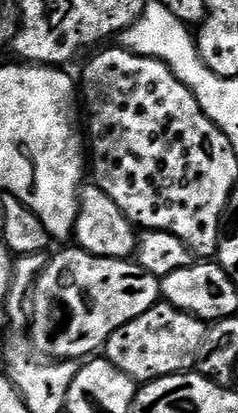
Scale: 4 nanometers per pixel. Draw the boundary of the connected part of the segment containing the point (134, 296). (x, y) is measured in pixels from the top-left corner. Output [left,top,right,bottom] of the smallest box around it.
[30,248,162,360]

